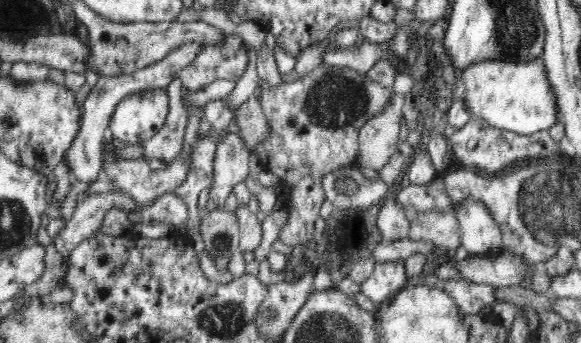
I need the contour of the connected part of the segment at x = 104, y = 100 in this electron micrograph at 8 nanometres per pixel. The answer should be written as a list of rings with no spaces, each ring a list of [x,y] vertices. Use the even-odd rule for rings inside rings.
[[[198,42],[185,43],[173,49],[164,59],[131,74],[114,75],[114,77],[99,75],[99,80],[92,87],[81,107],[83,114],[81,115],[80,129],[76,133],[70,149],[66,152],[65,160],[71,173],[71,180],[92,182],[100,178],[99,175],[101,175],[102,170],[102,141],[109,133],[110,119],[120,101],[123,101],[128,95],[144,92],[145,90],[167,89],[168,83],[176,75],[179,75],[180,70],[191,65],[202,46],[203,44]]]

